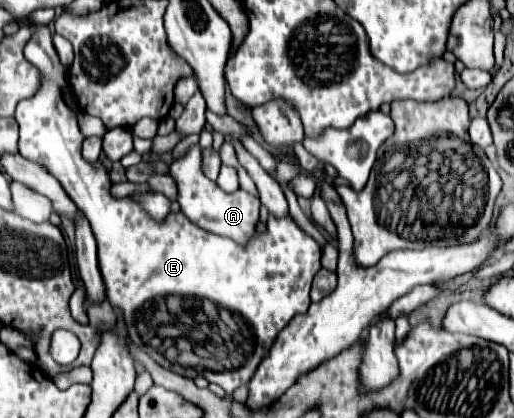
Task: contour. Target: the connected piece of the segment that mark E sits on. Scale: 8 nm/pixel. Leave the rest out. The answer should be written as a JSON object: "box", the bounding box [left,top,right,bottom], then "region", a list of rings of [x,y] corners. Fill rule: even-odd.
{"box":[16,25,322,399],"region":[[[36,25],[36,31],[32,31],[30,41],[24,47],[24,57],[40,71],[40,89],[34,97],[24,99],[16,107],[16,121],[20,125],[20,139],[18,139],[18,151],[32,159],[40,161],[48,167],[48,171],[60,181],[68,197],[76,203],[78,209],[84,211],[86,219],[92,225],[92,231],[96,235],[98,264],[102,281],[104,281],[104,291],[106,291],[106,301],[122,311],[126,331],[130,341],[148,353],[158,365],[164,369],[172,369],[178,375],[184,377],[206,377],[210,383],[220,385],[226,391],[226,397],[232,399],[234,389],[240,385],[246,385],[250,377],[256,371],[256,365],[264,359],[268,353],[272,341],[276,335],[290,323],[292,317],[306,313],[310,307],[310,285],[314,275],[318,273],[322,249],[320,245],[308,237],[294,221],[292,217],[268,217],[268,231],[258,233],[246,247],[234,243],[228,237],[220,237],[214,233],[208,233],[194,225],[188,217],[182,213],[170,213],[164,221],[154,221],[134,199],[116,199],[110,193],[110,179],[108,173],[100,163],[90,165],[88,161],[82,159],[80,149],[82,149],[82,133],[78,129],[76,113],[64,103],[62,99],[62,87],[68,83],[68,69],[60,63],[60,57],[54,49],[52,43],[52,33],[46,25]],[[174,293],[182,293],[182,297],[198,297],[198,299],[208,299],[210,303],[216,303],[218,307],[224,307],[232,313],[236,313],[242,319],[242,327],[236,327],[238,331],[224,331],[220,337],[220,343],[208,343],[208,341],[190,341],[190,333],[178,331],[180,325],[174,323],[164,323],[162,319],[166,315],[166,299],[172,297]]]}

